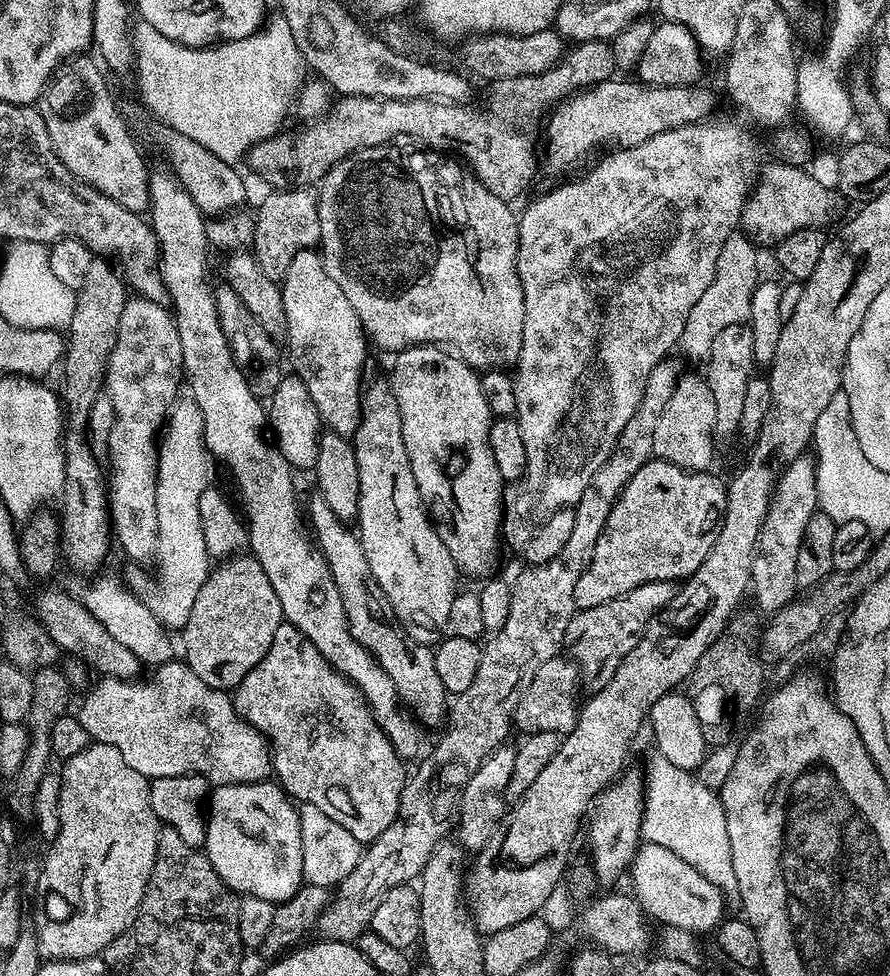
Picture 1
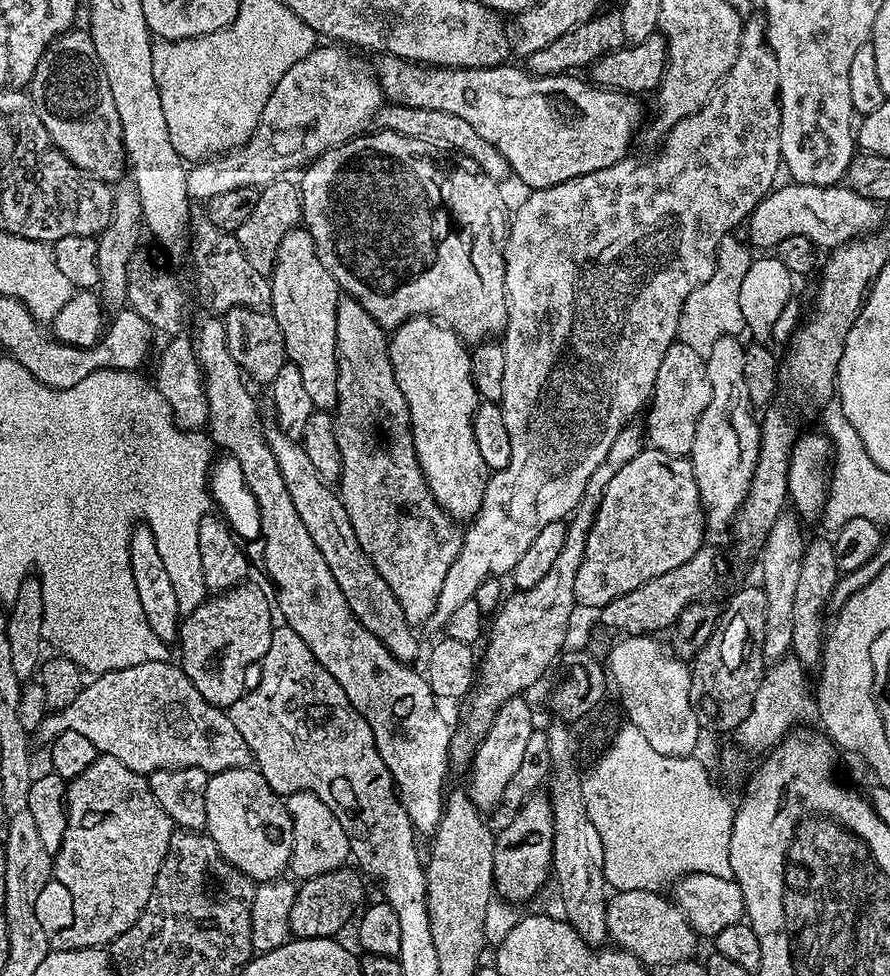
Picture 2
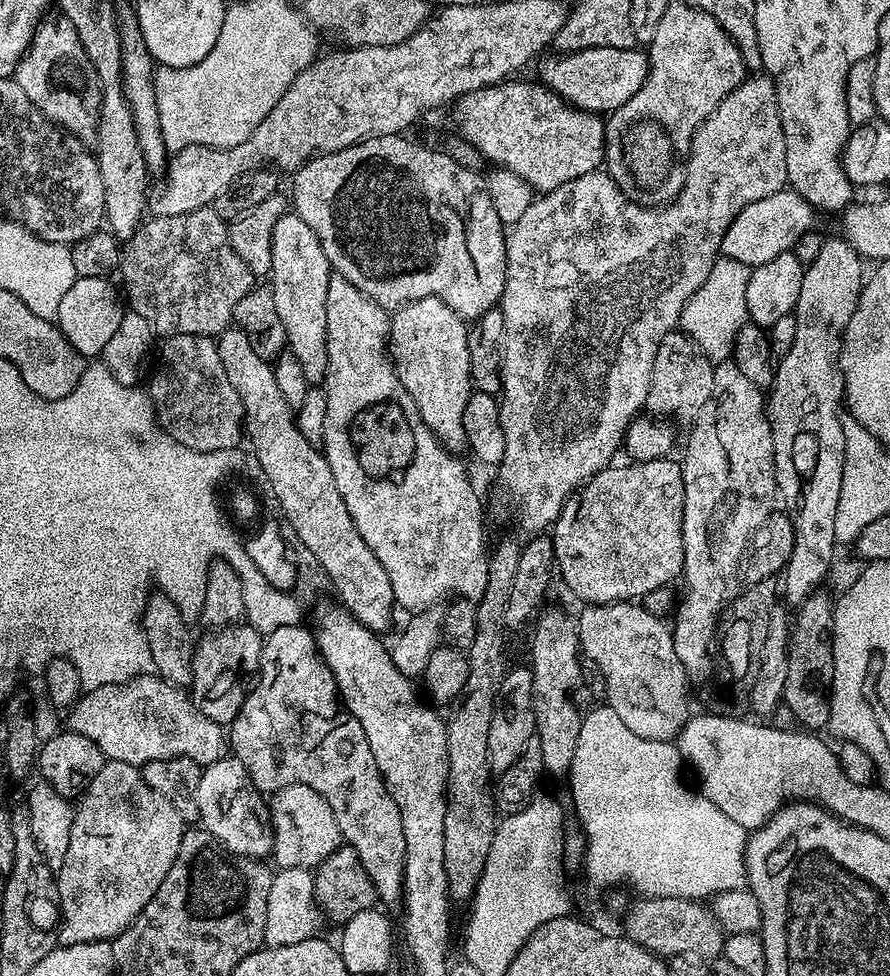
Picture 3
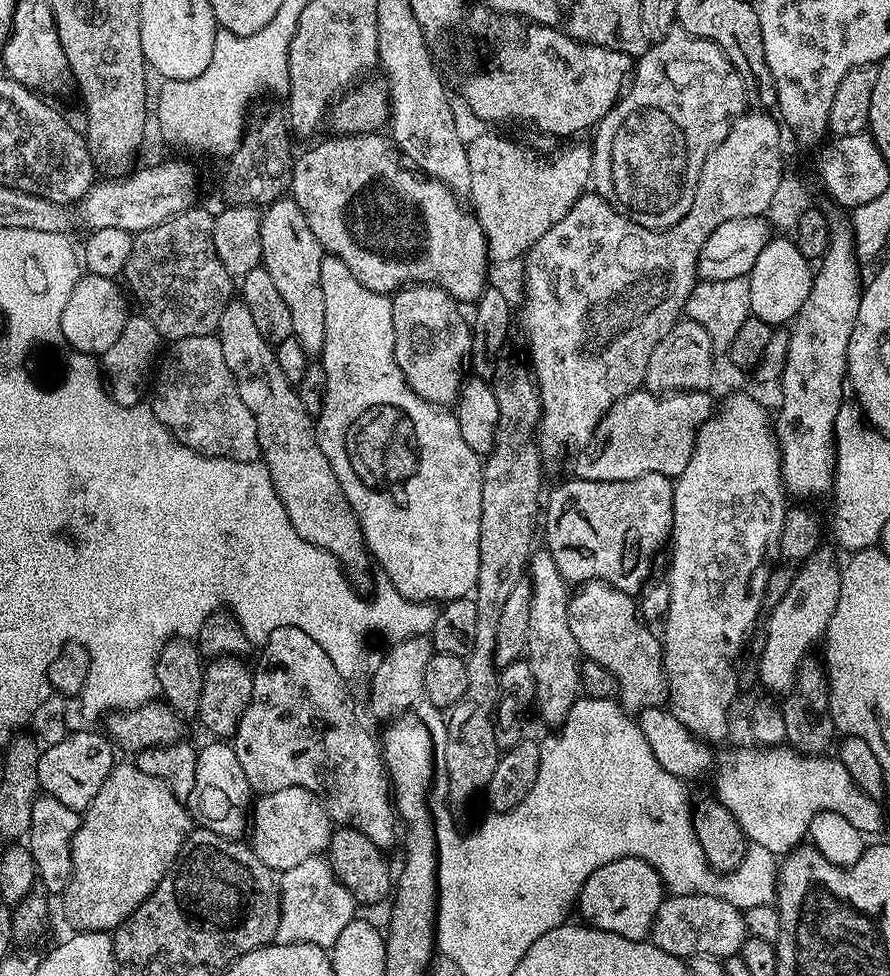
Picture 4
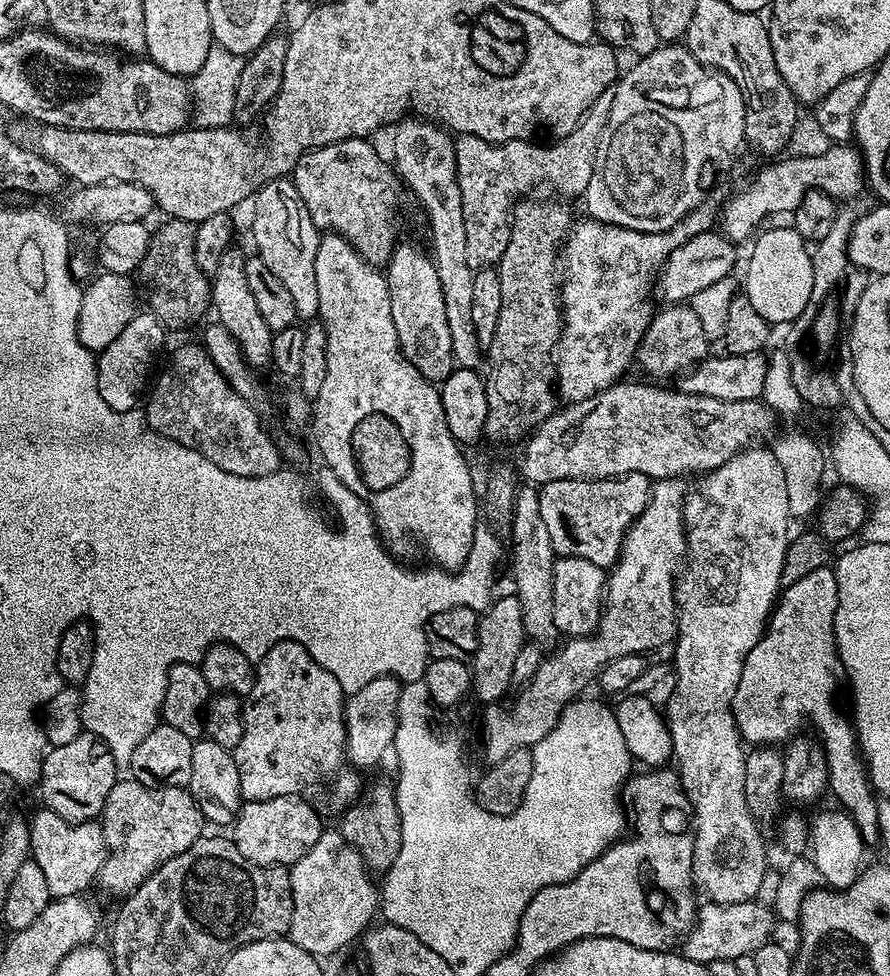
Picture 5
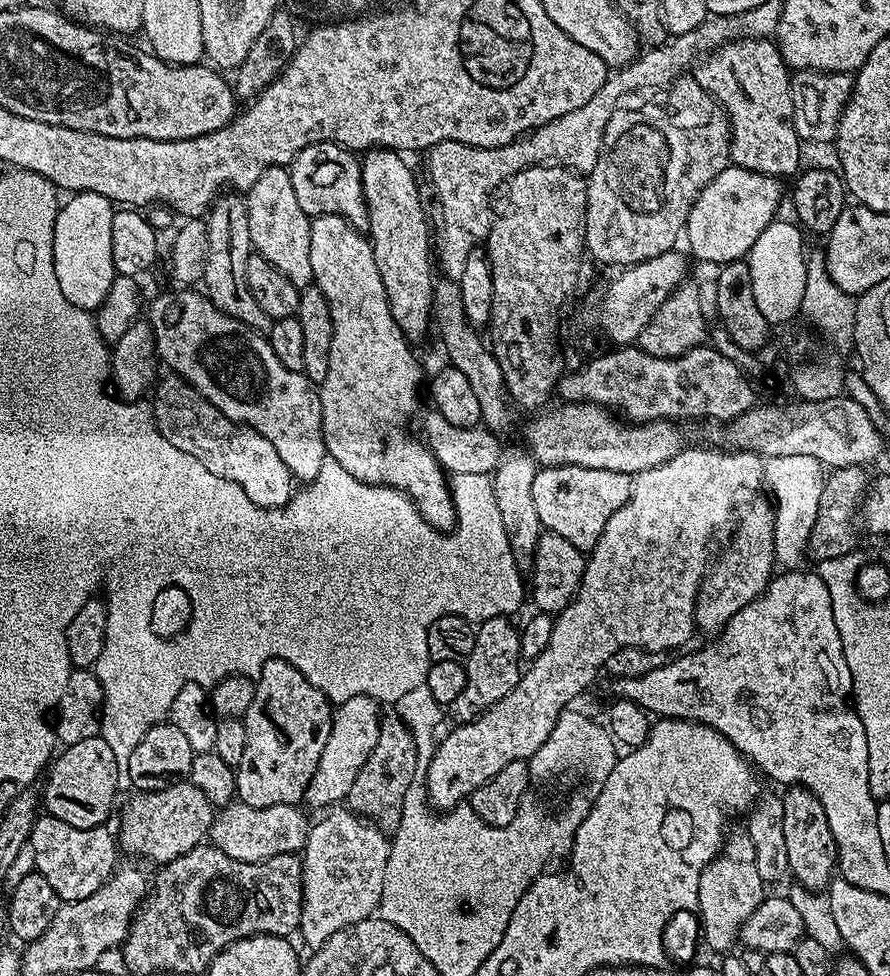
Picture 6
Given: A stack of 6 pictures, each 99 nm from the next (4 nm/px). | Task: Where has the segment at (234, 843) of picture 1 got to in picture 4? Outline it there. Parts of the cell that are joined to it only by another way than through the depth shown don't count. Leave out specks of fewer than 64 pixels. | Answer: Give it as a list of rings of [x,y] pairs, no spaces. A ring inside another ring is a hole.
[[[212,742],[197,751],[198,770],[194,774],[194,790],[191,799],[196,800],[194,820],[199,827],[210,830],[219,836],[240,838],[250,828],[250,801],[254,793],[246,774],[238,763],[235,747],[228,742]]]

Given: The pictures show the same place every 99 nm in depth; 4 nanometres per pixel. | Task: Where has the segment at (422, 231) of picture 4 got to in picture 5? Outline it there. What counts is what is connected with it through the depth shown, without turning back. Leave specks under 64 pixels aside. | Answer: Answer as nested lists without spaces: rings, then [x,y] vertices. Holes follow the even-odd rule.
[[[368,138],[343,140],[315,148],[313,152],[305,152],[295,168],[292,169],[290,179],[298,190],[314,226],[319,228],[321,233],[333,232],[346,238],[346,242],[350,242],[350,246],[354,246],[354,250],[358,250],[358,254],[363,260],[377,266],[384,266],[392,257],[392,252],[398,243],[396,231],[400,228],[402,181],[396,175],[393,165],[387,159],[384,161],[376,153],[372,142]]]

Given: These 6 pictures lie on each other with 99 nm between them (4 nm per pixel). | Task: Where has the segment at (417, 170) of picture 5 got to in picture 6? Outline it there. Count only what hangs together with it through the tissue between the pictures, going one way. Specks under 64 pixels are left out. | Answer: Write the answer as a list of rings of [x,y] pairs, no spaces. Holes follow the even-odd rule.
[[[440,278],[433,283],[432,318],[435,331],[436,328],[440,331],[440,344],[448,355],[447,363],[451,367],[462,370],[462,374],[466,374],[466,379],[470,381],[470,386],[478,397],[483,427],[497,434],[504,434],[512,424],[514,405],[508,398],[508,391],[504,388],[502,366],[498,366],[496,355],[492,353],[485,337],[483,340],[480,337],[481,333],[467,321],[466,313],[462,308],[462,290],[457,281]]]

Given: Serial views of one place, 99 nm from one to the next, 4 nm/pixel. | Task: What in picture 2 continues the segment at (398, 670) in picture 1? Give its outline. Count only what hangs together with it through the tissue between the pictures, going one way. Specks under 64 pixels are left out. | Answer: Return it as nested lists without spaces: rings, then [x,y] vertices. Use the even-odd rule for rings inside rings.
[[[275,426],[269,427],[266,435],[270,450],[274,450],[274,458],[278,458],[282,478],[286,478],[286,488],[294,498],[294,506],[297,507],[302,522],[306,522],[306,530],[310,530],[314,546],[322,550],[322,558],[326,558],[326,566],[330,566],[334,582],[338,582],[342,594],[346,594],[346,602],[356,620],[362,622],[362,626],[366,626],[366,630],[370,630],[374,638],[382,641],[386,650],[394,654],[394,658],[412,662],[420,652],[420,644],[412,633],[415,632],[413,625],[408,623],[406,614],[402,614],[402,606],[398,606],[394,590],[386,586],[386,578],[378,574],[362,546],[358,546],[354,526],[350,526],[350,514],[346,514],[346,506],[340,501],[337,489],[319,476],[300,442],[292,440]]]

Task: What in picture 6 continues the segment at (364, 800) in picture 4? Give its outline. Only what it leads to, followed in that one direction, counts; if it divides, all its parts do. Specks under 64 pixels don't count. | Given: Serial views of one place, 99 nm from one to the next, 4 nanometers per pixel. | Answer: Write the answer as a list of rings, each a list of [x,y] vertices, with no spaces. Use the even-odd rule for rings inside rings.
[[[271,660],[262,666],[259,676],[254,680],[256,693],[250,710],[246,710],[243,722],[246,726],[246,750],[242,753],[242,762],[235,768],[236,795],[239,803],[255,808],[299,805],[304,800],[304,791],[318,770],[322,750],[326,747],[326,738],[330,738],[333,705],[316,689],[299,670],[288,661]]]

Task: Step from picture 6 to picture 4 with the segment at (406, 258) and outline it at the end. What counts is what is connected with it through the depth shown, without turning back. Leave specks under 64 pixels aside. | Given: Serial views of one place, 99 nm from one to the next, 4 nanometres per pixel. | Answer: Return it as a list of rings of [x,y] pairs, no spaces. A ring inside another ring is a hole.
[[[413,284],[401,288],[392,296],[392,337],[394,338],[394,358],[414,394],[426,402],[437,406],[452,406],[457,403],[462,377],[466,372],[466,357],[471,346],[472,330],[469,321],[460,313],[461,305],[452,299],[449,292],[436,288],[433,284]]]

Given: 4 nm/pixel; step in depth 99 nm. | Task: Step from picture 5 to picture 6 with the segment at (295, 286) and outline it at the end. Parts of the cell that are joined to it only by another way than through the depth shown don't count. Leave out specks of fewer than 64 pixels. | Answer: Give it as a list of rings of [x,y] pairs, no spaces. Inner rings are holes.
[[[287,167],[271,168],[246,189],[250,238],[255,255],[266,258],[270,266],[278,266],[285,278],[290,278],[298,289],[305,289],[313,283],[310,270],[310,230],[312,220],[298,206],[294,195],[294,182]]]

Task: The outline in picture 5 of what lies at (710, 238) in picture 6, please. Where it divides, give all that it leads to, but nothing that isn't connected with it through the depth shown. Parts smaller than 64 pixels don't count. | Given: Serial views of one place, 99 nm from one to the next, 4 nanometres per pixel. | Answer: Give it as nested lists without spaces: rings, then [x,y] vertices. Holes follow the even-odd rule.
[[[833,143],[817,156],[792,156],[789,160],[779,160],[765,163],[768,165],[729,202],[728,209],[725,212],[723,209],[722,232],[729,240],[741,242],[748,235],[751,237],[752,228],[759,229],[767,216],[776,216],[779,212],[795,212],[798,202],[802,202],[808,192],[825,192],[837,202],[852,202],[860,191],[865,191],[864,158],[860,155],[860,149],[851,143]]]

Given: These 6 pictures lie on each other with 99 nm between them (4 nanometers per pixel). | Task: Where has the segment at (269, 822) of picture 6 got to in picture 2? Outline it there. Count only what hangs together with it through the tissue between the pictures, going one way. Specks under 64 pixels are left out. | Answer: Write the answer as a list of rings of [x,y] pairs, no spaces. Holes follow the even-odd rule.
[[[295,792],[293,796],[287,797],[286,803],[292,819],[291,875],[303,882],[345,867],[349,863],[352,847],[346,838],[346,830],[342,830],[342,822],[334,818],[330,806],[326,806],[326,802],[322,802],[322,798],[312,792]]]

